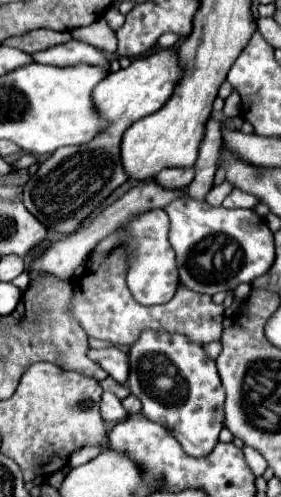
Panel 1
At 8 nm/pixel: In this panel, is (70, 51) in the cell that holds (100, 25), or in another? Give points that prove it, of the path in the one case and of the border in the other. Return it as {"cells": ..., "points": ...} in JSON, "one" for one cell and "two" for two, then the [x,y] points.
{"cells":"two","points":[[72,39],[90,44],[105,53]]}

